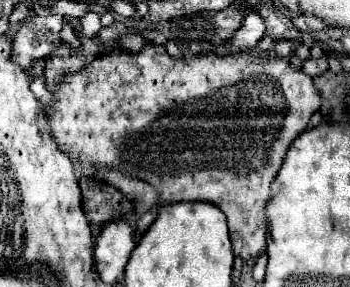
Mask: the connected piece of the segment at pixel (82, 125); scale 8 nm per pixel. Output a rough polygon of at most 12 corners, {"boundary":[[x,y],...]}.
{"boundary":[[107,53],[51,133],[211,201],[243,261],[321,107],[287,59]]}

